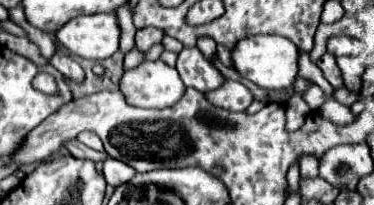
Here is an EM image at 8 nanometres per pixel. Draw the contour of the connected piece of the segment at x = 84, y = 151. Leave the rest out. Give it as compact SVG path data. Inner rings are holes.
M73 138L71 142L65 142L65 148L67 148L69 154L73 154L75 158L87 158L87 160L93 160L93 162L99 162L99 160L103 162L103 160L107 158L103 152L95 152L95 150L83 146L77 138Z

